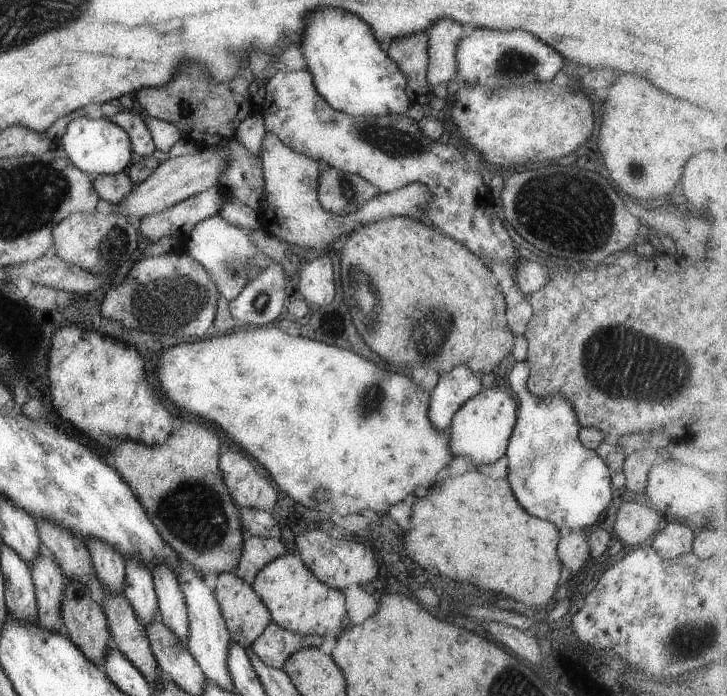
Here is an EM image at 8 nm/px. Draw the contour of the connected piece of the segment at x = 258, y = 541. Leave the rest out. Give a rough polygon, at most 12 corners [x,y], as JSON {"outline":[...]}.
{"outline":[[279,539],[242,542],[231,572],[250,585],[260,568],[285,552]]}

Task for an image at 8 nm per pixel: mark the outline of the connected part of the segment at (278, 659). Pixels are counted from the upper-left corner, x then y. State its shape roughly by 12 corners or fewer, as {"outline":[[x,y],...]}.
{"outline":[[271,621],[250,644],[263,664],[281,669],[322,637],[298,635]]}

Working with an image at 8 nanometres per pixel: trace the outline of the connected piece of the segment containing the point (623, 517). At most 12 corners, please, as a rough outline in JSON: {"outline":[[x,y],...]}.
{"outline":[[625,502],[612,527],[614,538],[633,548],[659,530],[661,514]]}

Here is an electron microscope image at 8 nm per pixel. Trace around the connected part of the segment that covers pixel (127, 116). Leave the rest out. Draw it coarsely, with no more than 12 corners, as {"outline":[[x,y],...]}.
{"outline":[[120,109],[109,120],[127,133],[135,158],[156,150],[139,115]]}

